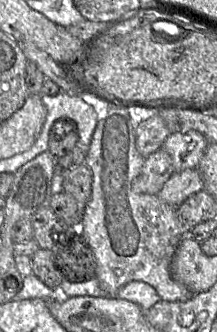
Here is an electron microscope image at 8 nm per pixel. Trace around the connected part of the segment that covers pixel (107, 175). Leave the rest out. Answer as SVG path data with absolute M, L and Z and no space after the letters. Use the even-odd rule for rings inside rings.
M103 107L86 150L85 164L92 173L92 190L91 197L84 206L79 231L93 251L97 263L96 278L108 297L116 297L118 290L131 281L143 281L151 285L162 300L184 302L196 293L172 277L171 263L179 242L189 235L192 228L180 220L177 208L161 201L157 195L137 193L132 189L132 183L141 173L144 161L145 158L136 148L136 133L129 110Z

